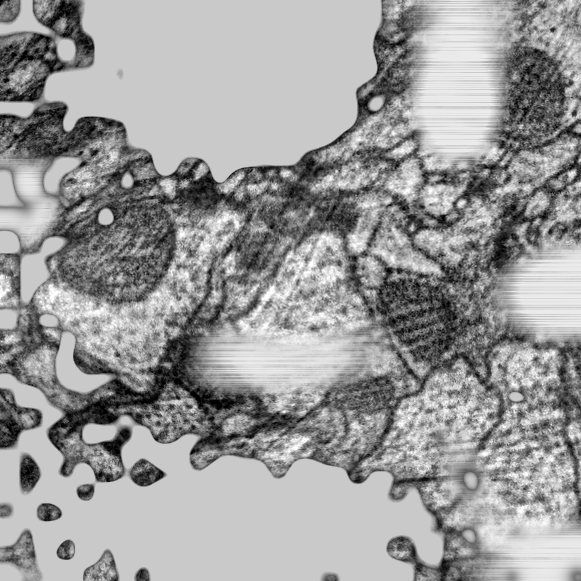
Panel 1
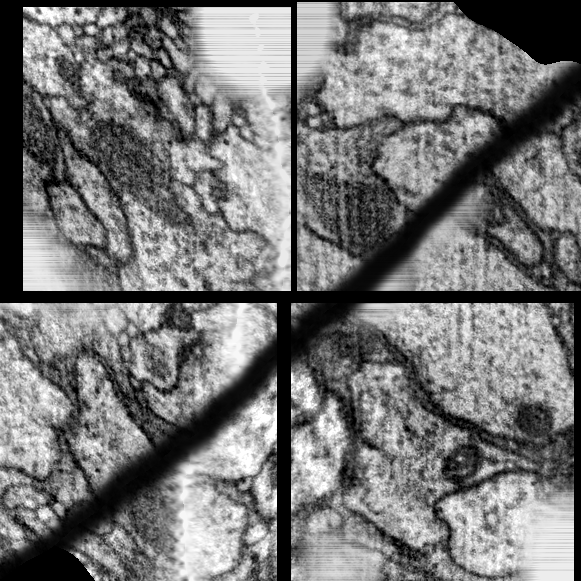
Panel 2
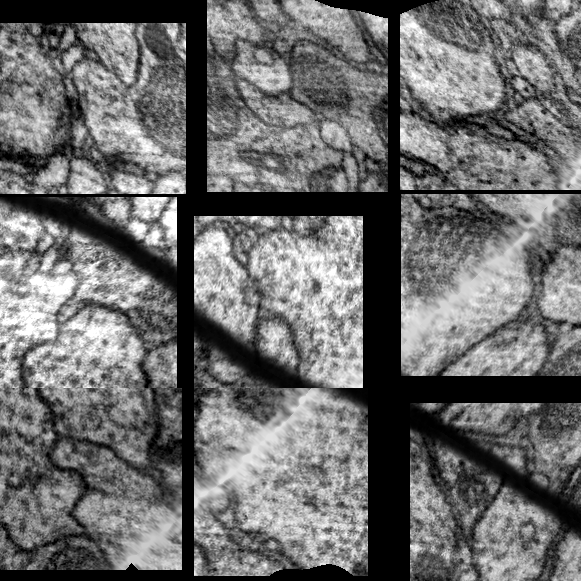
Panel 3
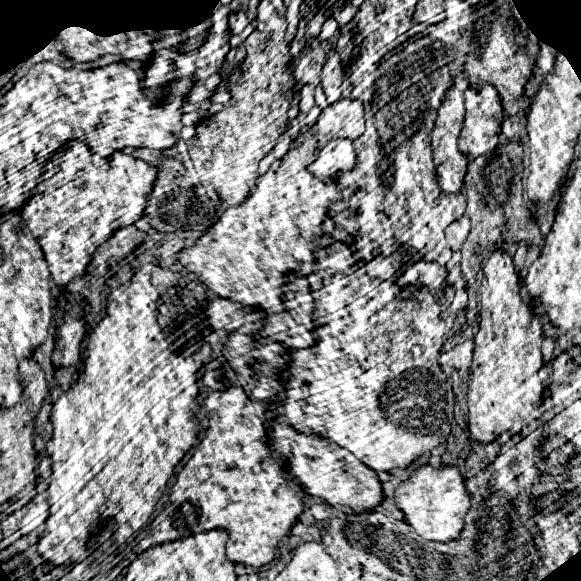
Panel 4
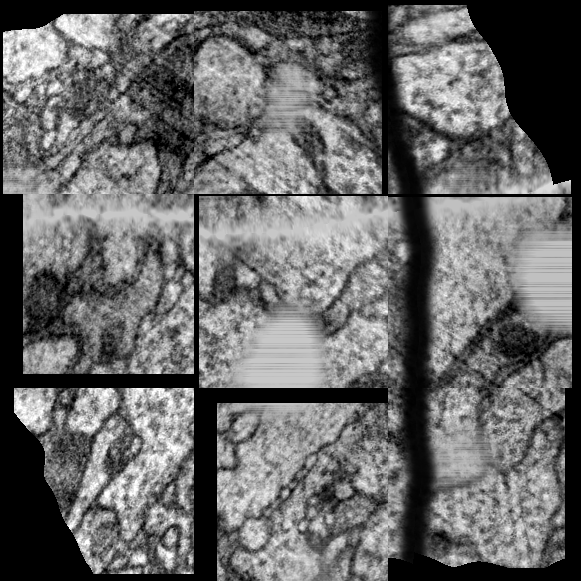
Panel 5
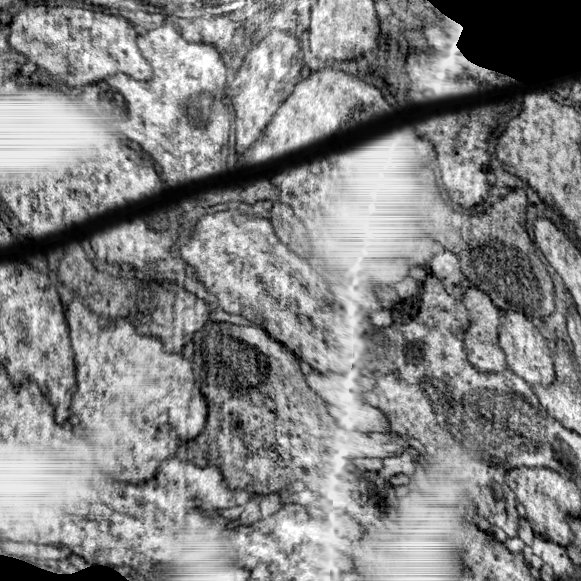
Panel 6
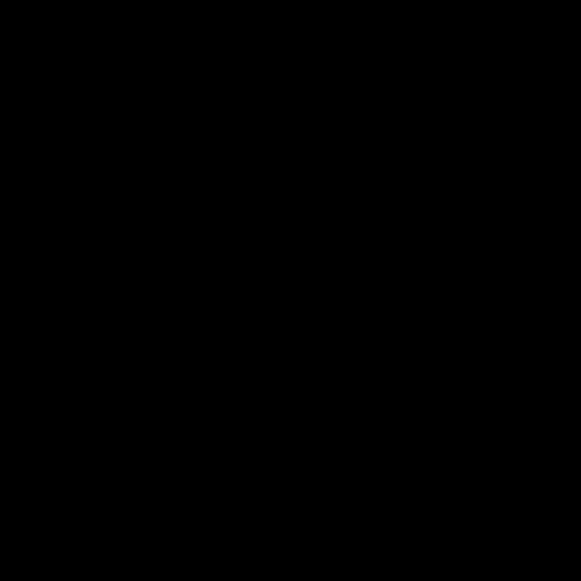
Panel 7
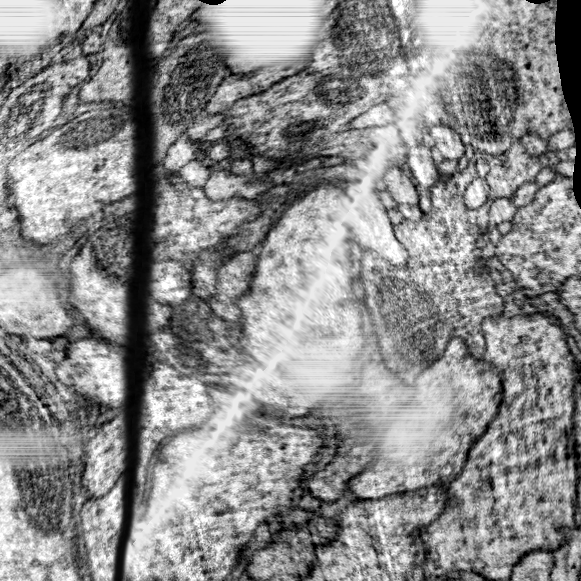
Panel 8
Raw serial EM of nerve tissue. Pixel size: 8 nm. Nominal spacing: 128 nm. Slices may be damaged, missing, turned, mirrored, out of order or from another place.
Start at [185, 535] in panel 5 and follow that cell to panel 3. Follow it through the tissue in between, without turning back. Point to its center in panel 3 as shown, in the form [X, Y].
[138, 187]

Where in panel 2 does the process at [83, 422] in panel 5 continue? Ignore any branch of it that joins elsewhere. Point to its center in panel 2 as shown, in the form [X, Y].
[74, 221]

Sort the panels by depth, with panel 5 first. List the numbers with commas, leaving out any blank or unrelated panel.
5, 2, 4, 3, 6, 8, 1

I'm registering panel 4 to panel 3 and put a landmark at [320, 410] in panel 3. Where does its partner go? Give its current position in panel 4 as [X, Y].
[177, 390]

